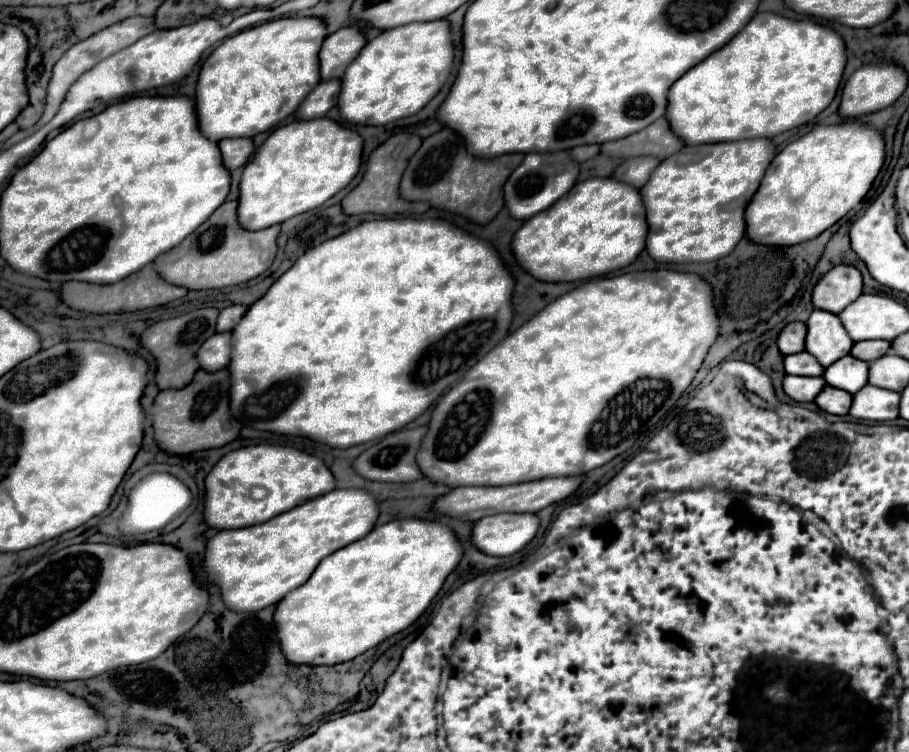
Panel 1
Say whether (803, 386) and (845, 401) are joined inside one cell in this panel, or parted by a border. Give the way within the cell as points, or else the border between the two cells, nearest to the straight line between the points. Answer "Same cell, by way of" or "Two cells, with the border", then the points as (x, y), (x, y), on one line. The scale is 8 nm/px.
Two cells, with the border (812, 404), (814, 402), (814, 399), (816, 398), (816, 395), (820, 393), (820, 391), (822, 391), (822, 389), (824, 389), (824, 387), (827, 384)

